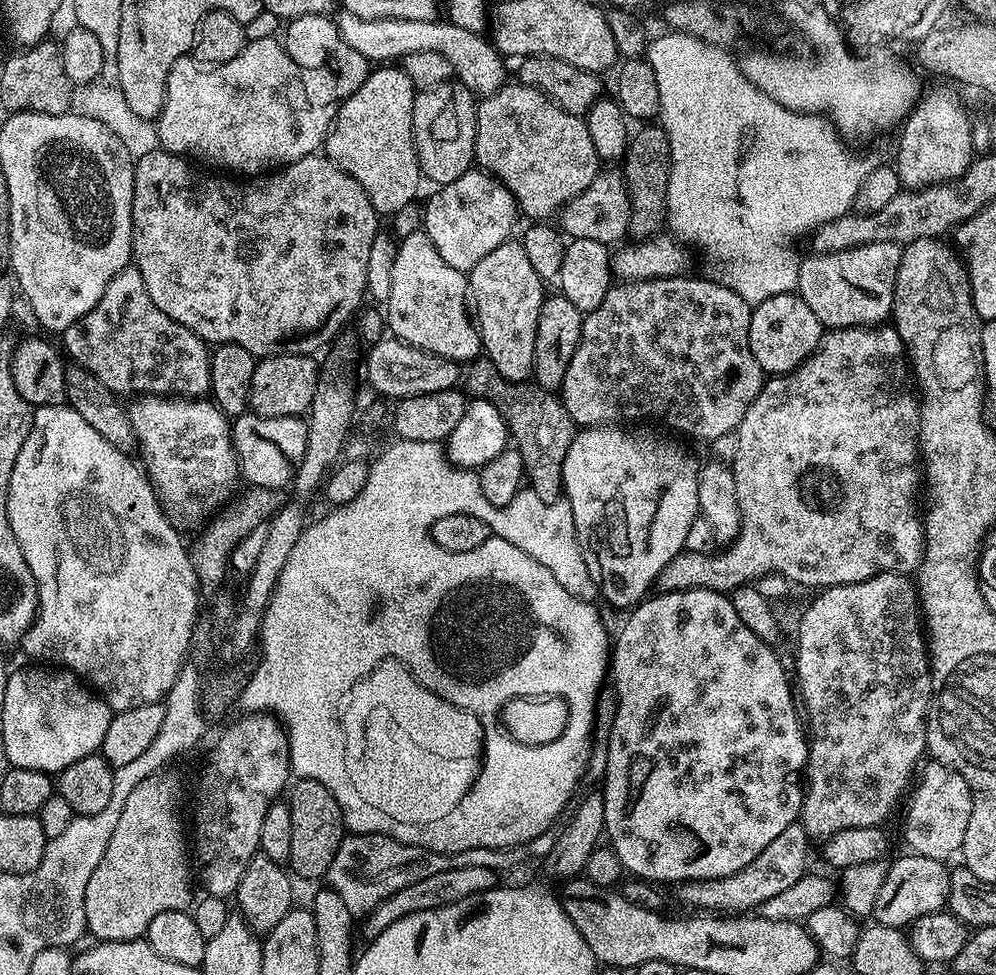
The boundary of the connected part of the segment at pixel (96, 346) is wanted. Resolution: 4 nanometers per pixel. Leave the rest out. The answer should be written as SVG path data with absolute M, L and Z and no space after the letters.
M134 266L123 268L114 278L110 278L110 286L106 286L102 298L98 298L98 306L74 326L70 326L62 334L63 351L73 365L85 368L102 386L110 386L117 394L132 392L146 396L173 396L176 398L204 398L210 392L210 348L201 340L194 330L186 330L182 322L174 322L170 314L162 314L158 306L154 306L150 294L146 290L146 282L142 282L142 274Z

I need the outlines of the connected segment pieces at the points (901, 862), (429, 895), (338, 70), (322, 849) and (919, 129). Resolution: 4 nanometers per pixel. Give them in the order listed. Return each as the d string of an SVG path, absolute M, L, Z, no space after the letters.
M915 854L900 856L896 861L888 864L888 873L882 882L882 890L878 893L878 902L874 902L874 910L871 919L878 924L885 924L891 928L907 929L922 914L934 914L941 911L947 905L948 895L950 894L950 868L943 860L926 858Z
M458 866L450 870L442 870L438 874L433 874L427 878L422 878L418 882L413 882L410 886L405 886L402 890L394 890L394 894L390 894L390 898L382 898L382 902L378 902L363 917L362 923L359 925L358 932L365 936L365 941L370 942L374 938L378 938L378 934L382 934L382 930L386 930L386 926L394 926L394 922L398 922L398 918L406 918L410 914L418 914L422 910L438 910L442 906L450 906L454 902L462 902L462 898L470 898L476 896L479 892L488 892L491 888L497 887L498 873L494 870L485 870L483 866Z
M306 14L287 21L282 32L282 43L290 58L294 58L296 65L305 73L333 72L336 75L337 101L343 102L347 96L354 94L354 90L358 90L358 86L362 86L362 82L366 82L370 61L362 58L358 50L353 50L345 42L335 19L327 15Z
M297 779L295 783L291 785L292 797L287 797L286 800L290 810L290 823L294 825L290 842L290 858L286 864L297 877L300 875L304 880L316 880L320 876L321 879L327 877L330 862L334 862L334 854L338 854L338 846L346 835L342 810L334 794L330 794L330 790L322 786L322 782Z
M950 89L925 91L916 101L916 107L904 117L899 129L900 141L896 144L894 167L901 185L908 190L925 188L961 176L974 159L972 123Z

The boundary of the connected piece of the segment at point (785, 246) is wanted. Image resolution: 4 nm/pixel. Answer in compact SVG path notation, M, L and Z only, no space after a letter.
M668 30L665 31L665 33L665 36L660 36L657 40L655 37L655 39L649 43L646 59L648 65L654 70L654 78L658 78L658 98L660 99L660 115L658 120L670 138L670 162L672 165L670 166L670 182L668 183L668 219L666 224L670 229L671 235L675 236L677 240L683 240L685 244L691 246L697 253L699 253L698 251L704 252L705 258L708 259L710 263L716 264L717 274L715 273L715 275L718 277L719 283L725 284L730 290L734 290L734 294L741 296L747 304L755 306L762 302L766 302L766 298L770 298L774 294L796 292L801 257L799 255L796 256L795 250L791 248L792 239L794 239L795 236L802 235L803 232L805 232L805 234L811 234L815 232L817 228L821 228L826 222L834 222L834 218L842 218L847 212L853 211L856 195L858 194L858 186L862 186L862 178L866 178L866 174L874 166L873 161L868 161L864 156L852 156L851 150L844 145L847 143L842 139L840 133L836 131L836 125L833 124L827 116L815 112L795 112L786 106L782 106L782 102L774 102L774 98L770 98L770 94L762 94L762 90L758 90L758 86L754 86L752 82L744 77L744 72L740 68L739 63L737 63L735 59L732 61L731 58L723 52L725 50L723 47L707 44L685 32L673 32Z

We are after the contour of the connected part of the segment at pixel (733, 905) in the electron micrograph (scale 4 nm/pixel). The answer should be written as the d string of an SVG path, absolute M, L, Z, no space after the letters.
M797 822L786 826L786 830L782 830L782 834L778 834L778 838L774 838L774 842L770 842L770 846L766 846L766 850L762 850L762 854L758 854L758 858L754 858L750 866L726 878L686 880L679 885L680 898L684 903L698 908L694 910L719 910L724 914L746 914L751 910L758 910L762 902L775 898L782 890L794 886L798 878L805 876L808 840L810 841L810 834L804 829L803 823Z

